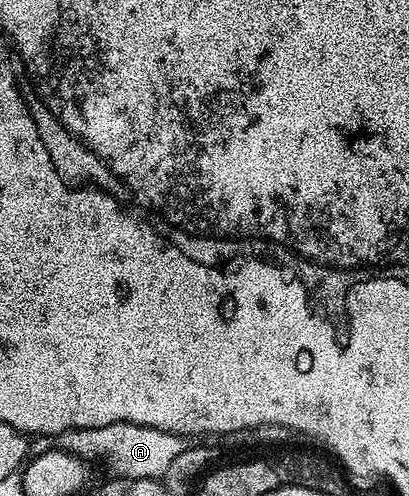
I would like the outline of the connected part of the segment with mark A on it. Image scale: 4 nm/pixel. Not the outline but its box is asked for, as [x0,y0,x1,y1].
[54,422,186,479]

